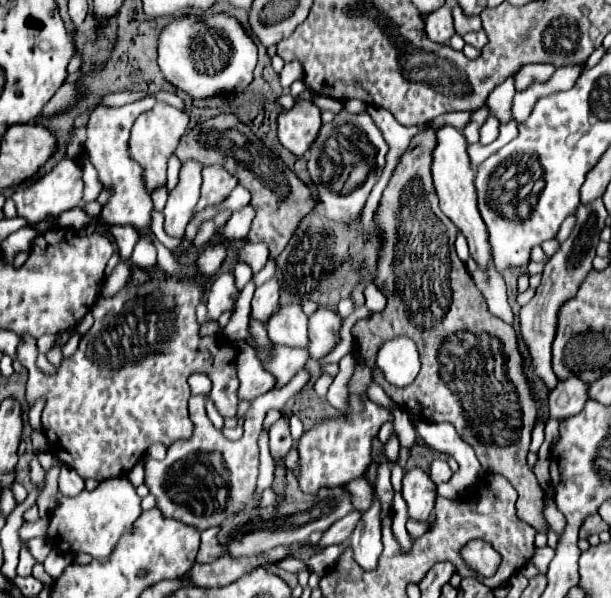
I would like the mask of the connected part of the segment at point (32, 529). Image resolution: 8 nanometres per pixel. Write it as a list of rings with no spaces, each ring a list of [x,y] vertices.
[[[42,512],[42,518],[38,522],[24,522],[18,530],[20,540],[30,540],[30,538],[44,538],[48,528],[48,514]]]

